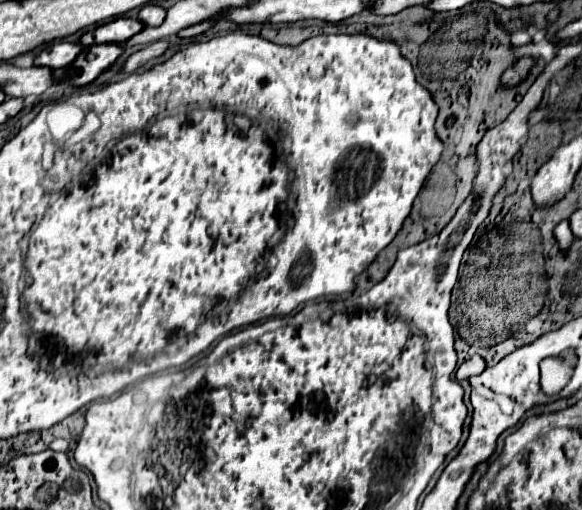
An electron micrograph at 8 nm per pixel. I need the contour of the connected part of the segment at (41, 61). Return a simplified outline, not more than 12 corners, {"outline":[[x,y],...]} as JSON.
{"outline":[[55,42],[37,58],[35,66],[63,68],[81,52],[81,44]]}

